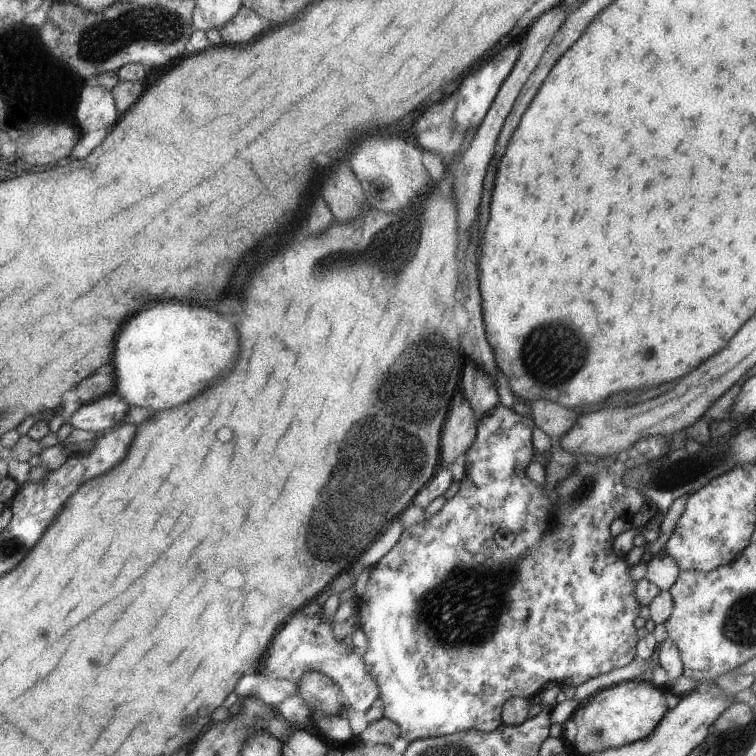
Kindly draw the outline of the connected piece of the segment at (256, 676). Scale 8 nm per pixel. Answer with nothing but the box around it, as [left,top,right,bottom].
[236,670,298,706]

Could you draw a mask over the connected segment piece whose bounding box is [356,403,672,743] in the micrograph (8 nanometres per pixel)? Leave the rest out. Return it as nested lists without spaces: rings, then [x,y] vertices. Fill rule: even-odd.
[[[500,403],[493,411],[479,418],[474,442],[462,459],[465,461],[465,472],[458,492],[454,494],[453,498],[447,500],[436,514],[426,518],[422,524],[418,523],[402,531],[396,546],[373,566],[366,592],[357,597],[357,627],[363,630],[369,640],[369,647],[364,650],[363,659],[372,676],[375,676],[379,683],[380,702],[384,707],[383,716],[393,720],[399,726],[404,740],[410,743],[470,729],[484,732],[495,731],[503,724],[501,712],[503,704],[509,698],[532,699],[536,692],[540,692],[544,688],[546,682],[556,682],[558,686],[566,685],[576,688],[591,678],[624,667],[634,660],[634,654],[637,654],[636,640],[638,640],[634,620],[638,616],[638,610],[642,610],[642,606],[635,596],[636,582],[630,578],[630,564],[624,559],[625,555],[616,554],[612,548],[610,524],[628,514],[633,516],[647,503],[644,492],[624,484],[626,472],[636,466],[654,462],[663,455],[666,456],[668,452],[672,452],[672,435],[646,436],[639,443],[632,444],[632,448],[628,448],[616,456],[600,458],[594,454],[576,454],[574,471],[556,484],[555,492],[558,495],[558,502],[552,502],[552,510],[550,510],[550,500],[542,494],[542,486],[536,486],[526,476],[528,465],[533,462],[531,417]],[[502,528],[508,534],[504,538],[504,542],[510,540],[510,544],[506,548],[498,546],[498,542],[496,542],[496,536],[502,532]]]

